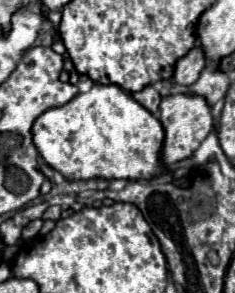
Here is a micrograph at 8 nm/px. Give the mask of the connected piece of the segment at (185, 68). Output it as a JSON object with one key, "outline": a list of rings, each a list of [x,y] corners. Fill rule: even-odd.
{"outline":[[[196,43],[194,49],[176,63],[172,81],[180,83],[180,85],[192,85],[192,83],[198,79],[200,71],[204,69],[204,65],[206,65],[204,49],[200,47],[200,43]]]}

